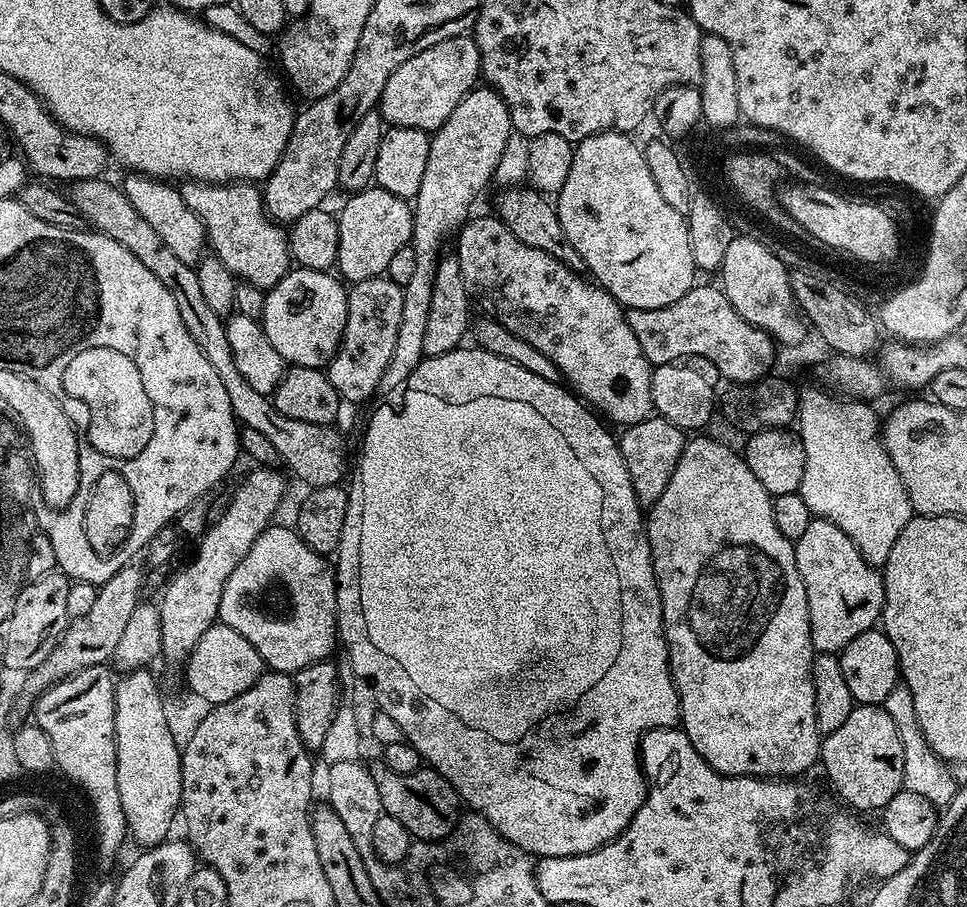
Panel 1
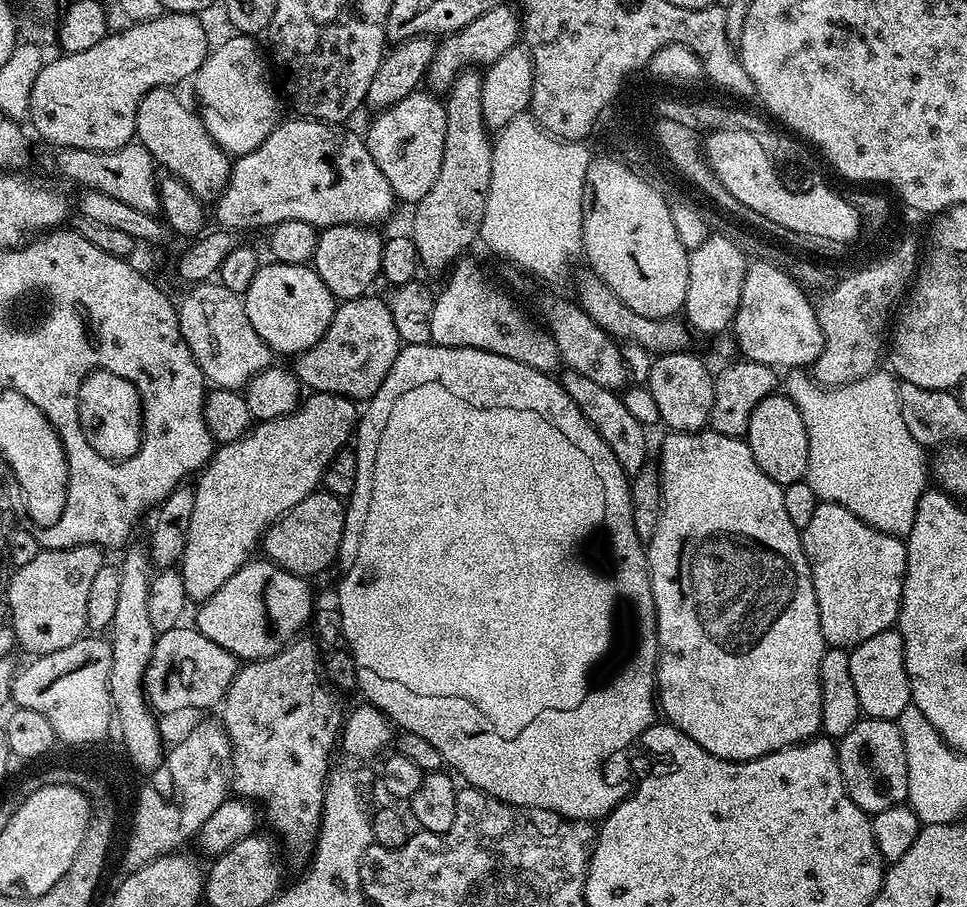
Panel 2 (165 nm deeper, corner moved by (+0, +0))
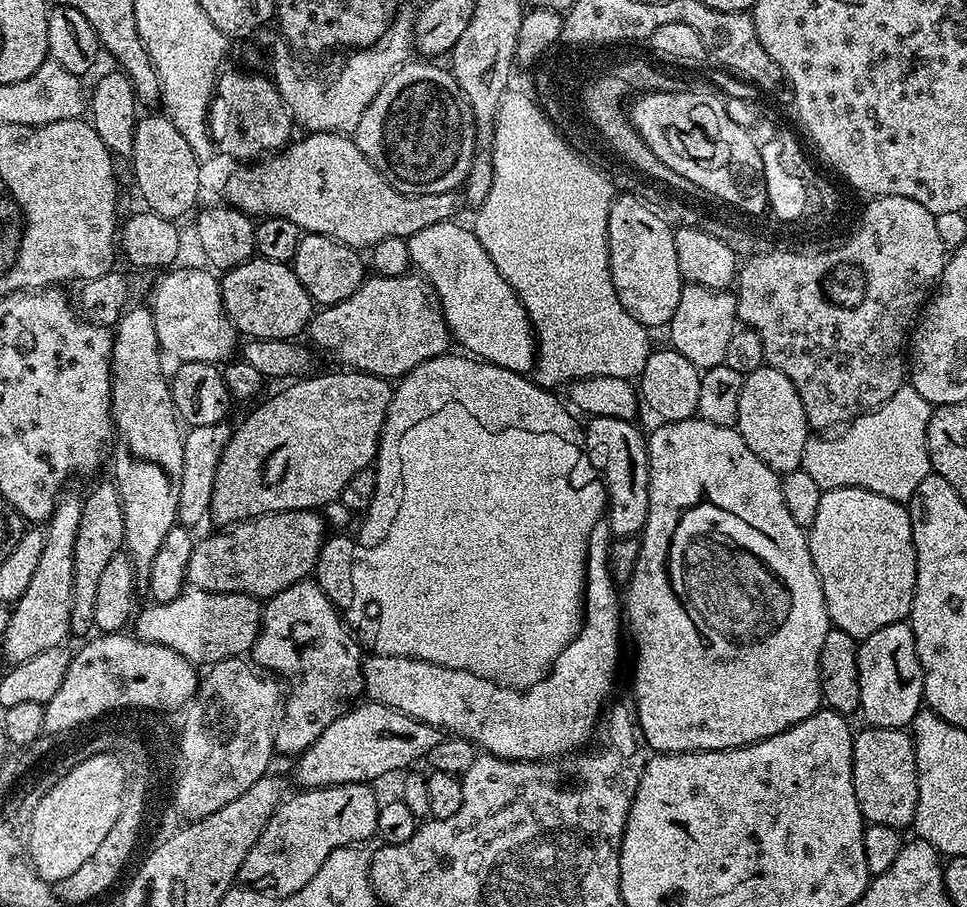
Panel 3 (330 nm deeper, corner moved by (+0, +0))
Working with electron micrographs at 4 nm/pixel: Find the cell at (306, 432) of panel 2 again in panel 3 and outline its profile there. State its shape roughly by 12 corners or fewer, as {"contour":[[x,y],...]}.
{"contour":[[289,383],[234,428],[210,516],[335,505],[375,461],[393,385]]}

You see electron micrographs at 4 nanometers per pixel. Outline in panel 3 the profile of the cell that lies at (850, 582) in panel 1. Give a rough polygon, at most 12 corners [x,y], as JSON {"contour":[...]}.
{"contour":[[821,491],[806,535],[831,627],[911,617],[901,501]]}

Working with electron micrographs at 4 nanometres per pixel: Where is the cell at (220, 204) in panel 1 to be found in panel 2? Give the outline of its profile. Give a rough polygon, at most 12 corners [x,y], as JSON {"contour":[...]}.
{"contour":[[171,87],[150,89],[135,139],[215,201],[233,161]]}

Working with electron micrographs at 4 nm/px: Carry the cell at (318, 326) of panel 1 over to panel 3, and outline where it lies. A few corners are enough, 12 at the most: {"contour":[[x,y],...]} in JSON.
{"contour":[[282,262],[219,277],[226,314],[254,340],[291,340],[314,301]]}

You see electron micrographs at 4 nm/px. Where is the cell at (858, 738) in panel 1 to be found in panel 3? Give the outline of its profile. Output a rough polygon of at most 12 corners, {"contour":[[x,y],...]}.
{"contour":[[903,728],[855,733],[852,777],[868,824],[916,819],[916,745]]}

